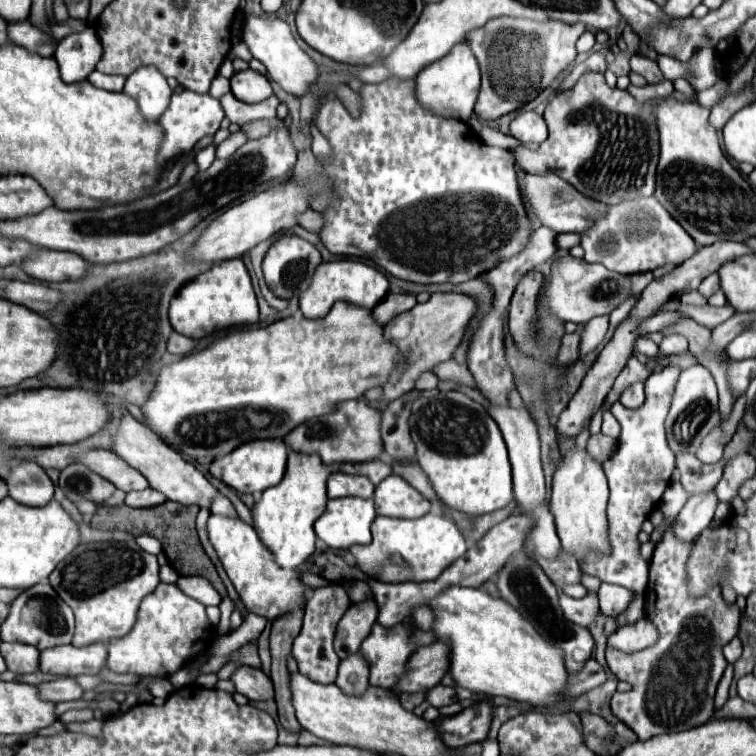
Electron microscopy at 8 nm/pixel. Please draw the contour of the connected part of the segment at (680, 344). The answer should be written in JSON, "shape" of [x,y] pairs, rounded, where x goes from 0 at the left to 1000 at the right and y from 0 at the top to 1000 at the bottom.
{"shape":[[[902,443],[878,446],[873,454],[873,470],[899,470],[910,464],[910,451]]]}

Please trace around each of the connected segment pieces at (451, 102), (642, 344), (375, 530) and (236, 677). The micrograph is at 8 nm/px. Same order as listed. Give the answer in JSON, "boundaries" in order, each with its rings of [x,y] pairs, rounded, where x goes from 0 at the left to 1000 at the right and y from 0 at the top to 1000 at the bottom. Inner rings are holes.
{"boundaries":[[[[606,57],[587,78],[579,78],[577,83],[571,83],[571,89],[563,89],[563,94],[550,102],[550,123],[556,136],[561,136],[569,147],[577,147],[587,155],[619,160],[635,123],[635,86],[622,60]]],[[[844,446],[841,454],[839,454],[839,464],[844,464],[844,467],[849,467],[849,470],[854,470],[854,472],[862,475],[870,470],[872,460],[862,448],[857,448],[857,446]]],[[[563,679],[556,687],[519,687],[497,684],[492,692],[492,718],[466,721],[463,731],[474,742],[474,750],[500,769],[529,771],[529,769],[574,769],[587,753],[593,753],[603,739],[616,731],[619,721],[611,702],[598,692],[598,687],[582,679]],[[516,734],[532,734],[542,753],[529,753],[513,742]]],[[[320,880],[310,888],[310,893],[304,898],[307,898],[312,914],[325,919],[331,927],[354,927],[362,922],[360,901],[344,885]]]]}

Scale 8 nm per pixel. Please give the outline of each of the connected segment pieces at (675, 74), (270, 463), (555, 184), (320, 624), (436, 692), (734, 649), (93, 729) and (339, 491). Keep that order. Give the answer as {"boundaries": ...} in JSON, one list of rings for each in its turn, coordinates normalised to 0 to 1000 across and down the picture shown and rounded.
{"boundaries":[[[[870,73],[870,86],[873,86],[873,91],[876,91],[878,102],[881,102],[881,104],[886,104],[886,107],[892,107],[892,104],[902,102],[902,99],[905,99],[905,94],[907,94],[905,83],[899,83],[899,81],[894,81],[894,78],[884,75],[884,73]]],[[[370,578],[336,581],[312,591],[312,597],[283,607],[278,615],[278,626],[302,644],[312,647],[315,652],[347,652],[352,644],[368,642],[373,636],[373,628],[378,623],[378,604],[381,594]]],[[[693,231],[690,255],[696,261],[696,271],[701,284],[706,284],[714,298],[735,306],[735,308],[767,308],[783,290],[802,279],[802,271],[786,263],[767,258],[754,242],[741,237],[738,231]]],[[[447,769],[415,779],[413,790],[405,798],[402,827],[399,827],[397,840],[389,845],[386,866],[394,874],[397,890],[410,896],[418,903],[442,903],[442,898],[444,898],[444,885],[447,885],[450,872],[439,858],[439,845],[442,845],[442,835],[444,835],[450,816],[460,808],[463,800],[466,800],[466,795],[463,795],[458,779]]],[[[577,906],[577,909],[571,909],[571,911],[563,917],[563,927],[566,927],[571,935],[582,938],[582,935],[587,935],[587,933],[595,933],[595,930],[606,927],[606,925],[603,925],[601,909]]],[[[971,843],[966,851],[958,853],[958,869],[963,877],[976,874],[976,869],[981,866],[981,848],[976,843]]],[[[123,951],[118,955],[104,956],[91,956],[87,959],[89,964],[101,970],[111,970],[116,972],[122,972],[126,975],[132,975],[136,962],[136,954]]],[[[442,623],[434,631],[434,657],[444,660],[444,657],[492,657],[495,652],[495,642],[487,631],[481,628],[458,628],[450,623]]]]}

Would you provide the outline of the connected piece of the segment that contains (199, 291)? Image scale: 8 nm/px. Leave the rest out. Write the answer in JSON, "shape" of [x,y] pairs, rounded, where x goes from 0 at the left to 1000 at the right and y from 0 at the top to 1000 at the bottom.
{"shape":[[[302,343],[296,348],[283,351],[272,361],[262,364],[257,372],[246,374],[225,401],[225,430],[230,433],[230,438],[254,448],[267,448],[270,443],[286,435],[299,435],[307,430],[328,430],[339,425],[341,425],[341,398],[331,361],[320,348],[320,343]]]}

